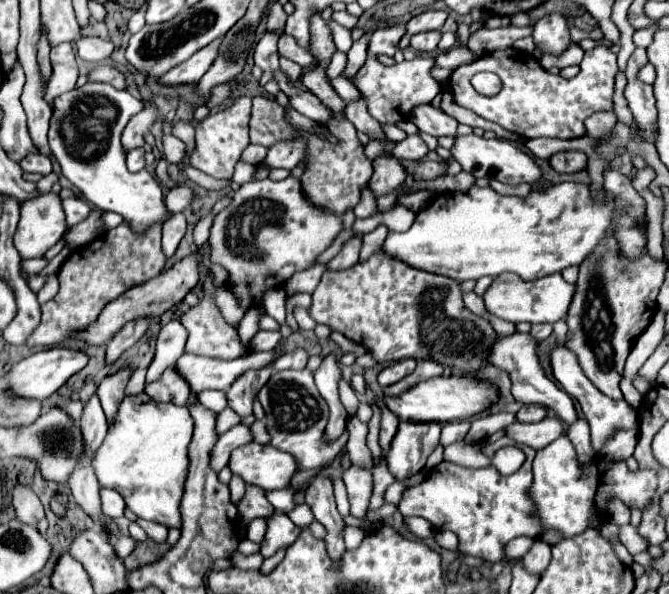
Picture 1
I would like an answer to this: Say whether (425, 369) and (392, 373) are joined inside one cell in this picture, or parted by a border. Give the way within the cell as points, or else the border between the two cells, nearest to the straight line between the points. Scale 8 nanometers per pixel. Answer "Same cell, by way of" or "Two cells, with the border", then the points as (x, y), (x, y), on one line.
Two cells, with the border (384, 388), (398, 383), (407, 375), (413, 373), (417, 368), (418, 362)

